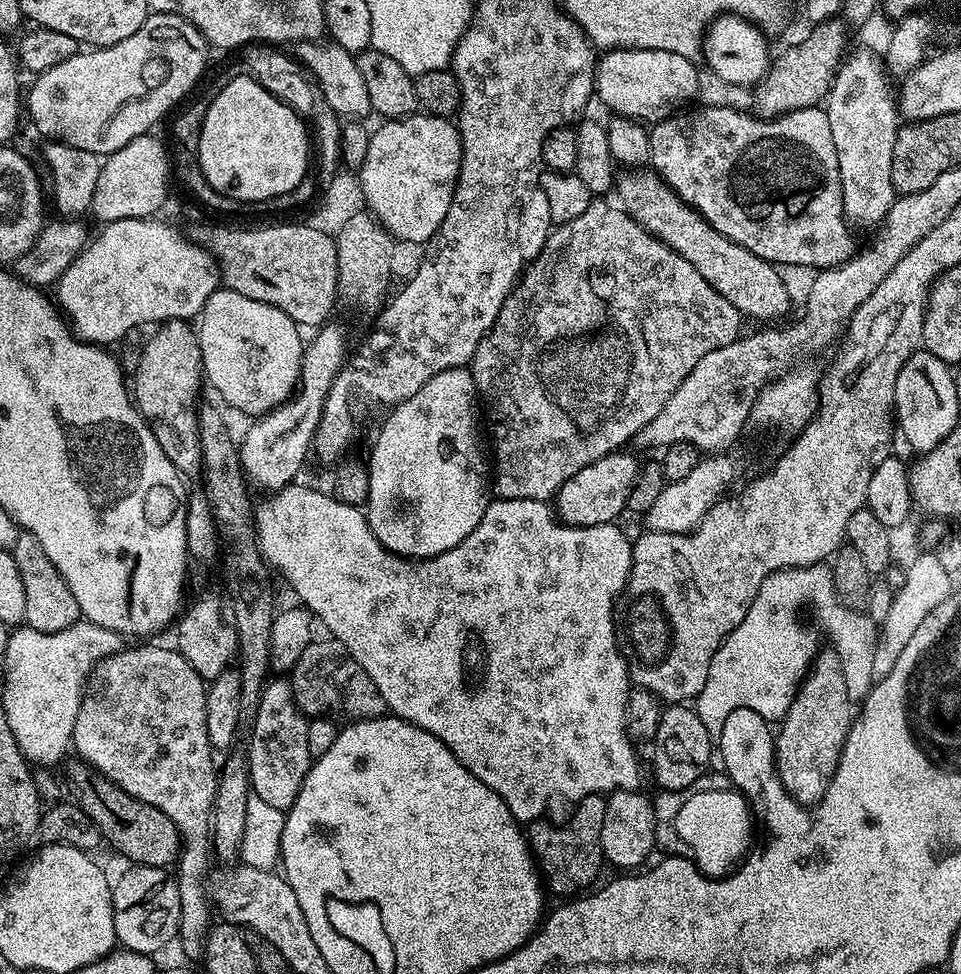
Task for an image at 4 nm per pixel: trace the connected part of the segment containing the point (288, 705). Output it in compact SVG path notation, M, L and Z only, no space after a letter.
M269 679L261 688L258 714L250 725L252 741L246 745L251 791L262 798L262 802L274 806L282 813L287 813L294 806L298 790L312 767L313 758L307 750L309 721L309 717L294 702L292 685L287 679Z

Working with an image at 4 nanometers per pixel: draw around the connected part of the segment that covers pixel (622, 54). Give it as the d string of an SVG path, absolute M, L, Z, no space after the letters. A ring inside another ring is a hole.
M613 48L599 57L596 65L595 95L609 108L609 113L626 116L633 120L655 122L673 115L687 100L696 96L700 88L700 76L696 73L697 65L687 60L682 54L670 50L642 50L641 48Z

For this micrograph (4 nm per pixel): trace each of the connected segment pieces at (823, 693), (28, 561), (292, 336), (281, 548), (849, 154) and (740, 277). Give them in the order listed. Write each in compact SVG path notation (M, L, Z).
M831 650L821 651L805 676L800 691L796 693L790 710L779 721L774 736L776 773L780 776L782 786L798 803L815 806L824 798L840 765L842 746L852 728L853 719L854 704L848 698L840 659Z
M21 531L18 542L10 549L14 562L18 562L18 570L22 574L22 583L26 594L26 618L24 624L34 630L42 630L42 634L58 634L58 630L66 630L66 626L74 626L81 619L78 601L70 594L70 586L62 574L58 574L58 566L46 558L46 550L38 543L34 534Z
M221 287L210 294L198 317L198 323L198 343L200 355L204 358L204 376L230 407L252 416L248 418L259 418L274 411L279 404L291 400L296 385L300 383L300 367L306 344L303 339L300 341L301 329L287 314L274 306Z
M293 482L286 488L280 489L278 492L271 493L260 504L254 512L254 529L256 536L256 544L260 549L260 555L263 563L268 563L269 569L277 568L284 575L284 580L290 587L296 591L296 596L301 605L312 613L317 621L320 620L329 628L331 639L342 642L342 646L346 646L346 650L354 658L354 662L358 662L358 666L362 666L362 670L366 670L366 674L370 674L370 682L374 682L374 686L378 686L378 694L382 694L384 699L384 707L391 715L399 716L401 720L410 722L414 726L418 726L422 730L426 730L430 734L434 734L434 738L438 738L447 746L454 754L454 758L458 758L458 762L462 766L466 766L466 770L470 770L470 774L474 774L474 778L478 778L482 782L486 782L486 786L490 786L490 790L494 790L498 794L498 798L502 798L502 802L506 802L506 806L510 810L510 814L518 822L535 822L541 818L547 817L547 812L560 812L571 809L580 803L582 798L587 796L595 796L597 794L611 794L621 790L636 790L640 785L640 760L636 757L634 741L628 734L626 726L626 706L628 705L628 693L630 691L630 681L628 679L628 664L624 660L624 653L621 645L618 643L618 624L612 620L612 611L617 611L618 601L623 597L624 589L628 587L628 579L630 578L630 570L632 569L632 540L619 527L619 523L599 524L598 526L570 526L559 519L551 507L542 500L523 500L522 498L514 498L513 500L493 499L486 506L486 514L482 514L482 518L478 522L478 526L474 526L474 530L470 530L470 534L466 534L466 538L462 538L462 542L458 542L458 546L454 546L450 550L446 550L437 556L431 556L425 560L413 560L407 556L395 556L390 550L386 550L378 542L378 538L374 538L374 534L368 525L368 517L357 505L346 504L344 501L337 500L336 497L327 492L315 492L312 488L302 488L298 482Z
M868 48L851 52L833 78L826 97L826 111L834 150L838 154L844 219L852 226L861 224L875 229L884 223L898 195L892 184L892 163L896 133L902 127L902 120L898 115L897 97L888 96L890 77L883 59Z
M651 170L621 171L614 181L614 196L617 196L615 199L619 207L633 220L637 220L651 236L686 258L686 262L690 262L690 266L694 266L694 270L698 270L698 274L702 274L702 278L706 278L706 282L710 282L710 286L714 286L714 290L718 290L718 294L722 294L722 298L726 298L726 302L730 302L730 306L734 306L741 317L776 322L779 316L787 314L792 300L788 297L788 288L784 285L783 278L776 273L779 272L777 265L758 258L758 254L750 254L750 250L746 250L746 246L738 246L738 242L730 242L726 234L718 234L718 230L714 230L714 226L710 226L710 222L706 222L702 214L698 214L686 202L682 202L682 198L678 198L678 194L661 176Z

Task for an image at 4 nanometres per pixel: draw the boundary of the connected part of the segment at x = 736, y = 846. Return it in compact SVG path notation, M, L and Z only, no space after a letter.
M733 789L694 791L685 803L678 806L670 828L688 847L686 852L692 863L709 878L729 875L734 865L743 861L754 840L754 817L749 801Z

